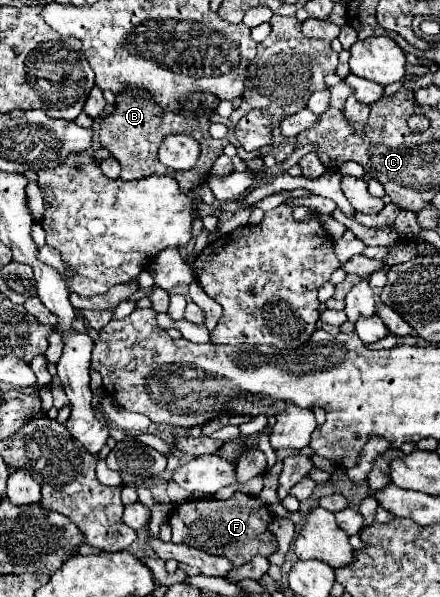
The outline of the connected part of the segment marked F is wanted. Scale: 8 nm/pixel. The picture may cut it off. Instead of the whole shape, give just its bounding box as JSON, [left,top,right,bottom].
[170,493,278,567]

